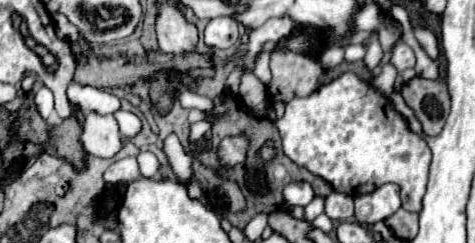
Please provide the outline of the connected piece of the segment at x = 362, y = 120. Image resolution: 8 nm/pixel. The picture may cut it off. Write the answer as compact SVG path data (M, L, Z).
M345 72L329 84L323 84L317 92L305 98L293 98L285 104L285 114L279 118L277 128L283 140L283 152L297 166L305 166L311 174L333 182L333 190L359 196L375 192L383 184L397 184L401 188L401 202L407 212L421 212L421 200L425 196L431 152L425 138L413 132L407 120L395 110L389 98L385 98L373 84L361 80L353 72Z

